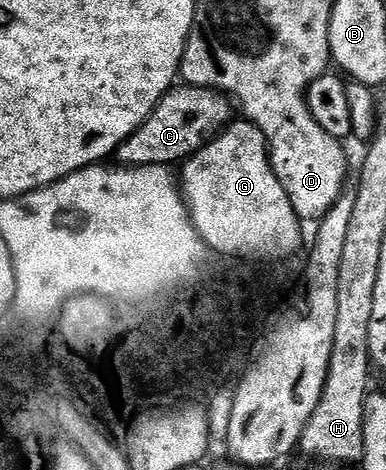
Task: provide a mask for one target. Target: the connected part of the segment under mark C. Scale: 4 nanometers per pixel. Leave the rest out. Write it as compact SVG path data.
M182 85L168 91L163 100L135 133L120 145L117 159L127 166L175 165L199 153L231 122L231 98L216 90Z

